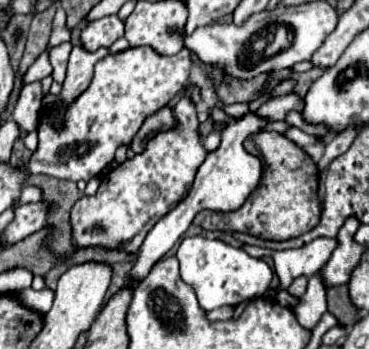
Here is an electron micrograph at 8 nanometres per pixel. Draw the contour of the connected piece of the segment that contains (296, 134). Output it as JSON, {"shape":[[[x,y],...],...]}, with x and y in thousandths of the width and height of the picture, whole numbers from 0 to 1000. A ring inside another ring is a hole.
{"shape":[[[783,364],[783,370],[772,375],[772,393],[783,393],[783,398],[789,398],[799,415],[810,415],[816,427],[827,427],[832,415],[864,410],[864,404],[854,404],[848,387],[832,387],[827,375],[816,375],[816,370],[805,370],[805,364]]]}

